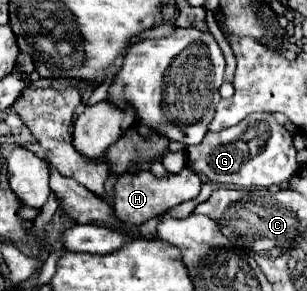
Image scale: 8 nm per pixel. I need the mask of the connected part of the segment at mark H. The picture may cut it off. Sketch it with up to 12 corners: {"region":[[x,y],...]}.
{"region":[[189,168],[157,178],[149,170],[117,178],[113,208],[137,226],[195,198]]}

